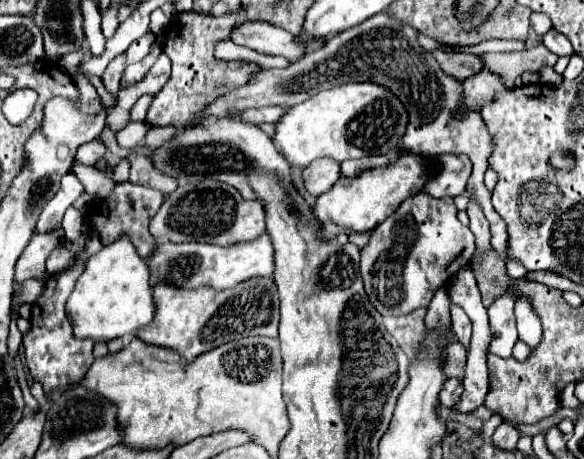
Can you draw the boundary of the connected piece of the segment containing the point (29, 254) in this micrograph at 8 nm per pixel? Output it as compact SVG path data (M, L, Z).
M62 229L52 231L48 235L34 235L24 253L20 255L16 263L16 281L26 281L26 279L38 279L42 281L46 277L46 257L50 255L52 249L64 243L64 233Z

